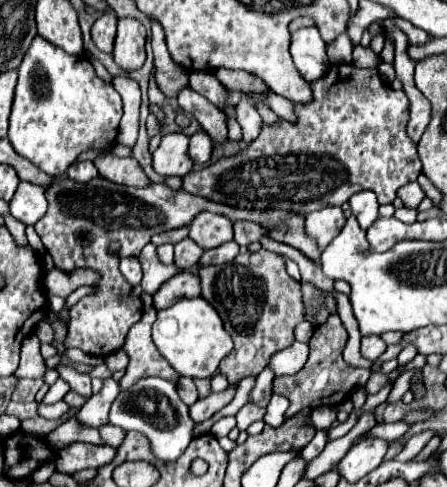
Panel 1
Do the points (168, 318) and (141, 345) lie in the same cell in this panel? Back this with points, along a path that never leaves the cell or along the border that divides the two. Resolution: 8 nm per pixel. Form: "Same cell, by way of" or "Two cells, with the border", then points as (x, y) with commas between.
Two cells, with the border (158, 312), (157, 320), (152, 326), (153, 343), (159, 350), (160, 356), (167, 360), (167, 363), (175, 369), (180, 377)

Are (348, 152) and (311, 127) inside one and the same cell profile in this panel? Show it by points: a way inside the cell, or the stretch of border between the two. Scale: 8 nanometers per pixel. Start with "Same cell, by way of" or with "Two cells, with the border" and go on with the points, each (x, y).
Same cell, by way of (321, 149)

